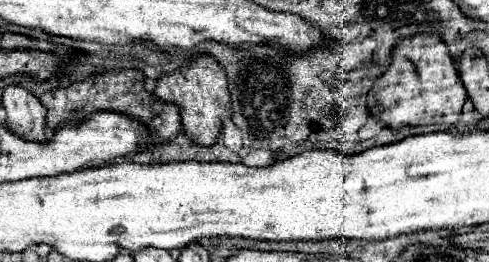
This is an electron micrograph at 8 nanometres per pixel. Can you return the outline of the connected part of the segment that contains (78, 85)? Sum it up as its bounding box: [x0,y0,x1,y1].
[40,68,180,142]

